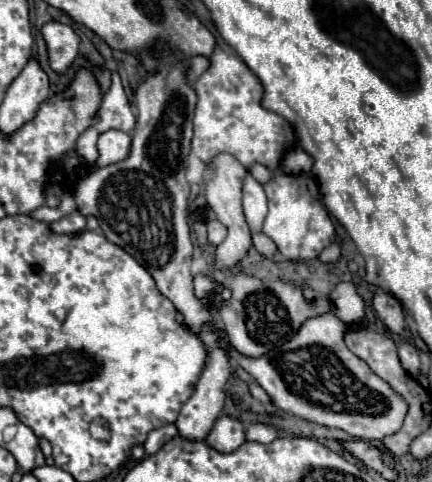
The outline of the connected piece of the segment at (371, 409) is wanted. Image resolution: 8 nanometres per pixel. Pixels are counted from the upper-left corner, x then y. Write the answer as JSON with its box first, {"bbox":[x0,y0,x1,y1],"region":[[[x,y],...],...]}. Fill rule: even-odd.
{"bbox":[230,313,406,441],"region":[[[324,313],[304,321],[280,351],[270,351],[258,359],[240,357],[234,349],[230,349],[230,355],[238,359],[242,369],[252,375],[282,411],[316,425],[338,427],[352,437],[378,441],[402,427],[406,403],[344,345],[344,331],[346,323],[332,313]]]}

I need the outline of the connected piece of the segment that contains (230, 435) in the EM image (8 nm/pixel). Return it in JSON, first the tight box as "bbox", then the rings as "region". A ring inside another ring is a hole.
{"bbox":[206,415,246,453],"region":[[[220,415],[206,437],[206,443],[220,453],[230,453],[246,441],[244,425],[232,415]]]}

